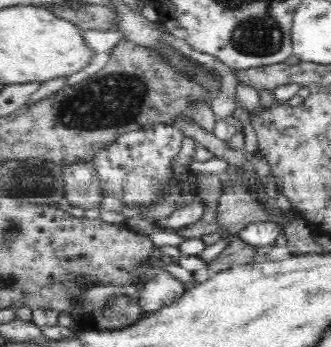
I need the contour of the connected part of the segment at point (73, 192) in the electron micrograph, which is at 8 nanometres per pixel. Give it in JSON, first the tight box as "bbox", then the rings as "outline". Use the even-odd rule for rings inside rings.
{"bbox":[63,163,105,210],"outline":[[[77,163],[63,167],[66,198],[71,205],[84,210],[99,208],[105,200],[101,179],[96,166],[91,163]]]}

